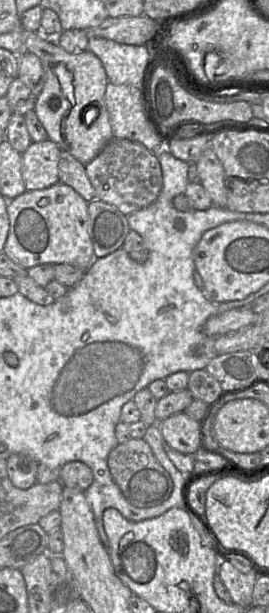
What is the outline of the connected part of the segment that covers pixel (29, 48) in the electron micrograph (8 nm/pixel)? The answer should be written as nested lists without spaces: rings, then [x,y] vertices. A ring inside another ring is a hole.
[[[23,28],[22,42],[27,52],[40,59],[46,74],[34,111],[45,128],[48,139],[58,144],[62,151],[69,152],[83,165],[87,165],[114,138],[105,102],[109,81],[102,62],[88,50],[69,54],[54,39],[47,39],[41,32],[30,32]],[[90,106],[97,106],[99,114],[90,125],[86,125],[84,113]]]

